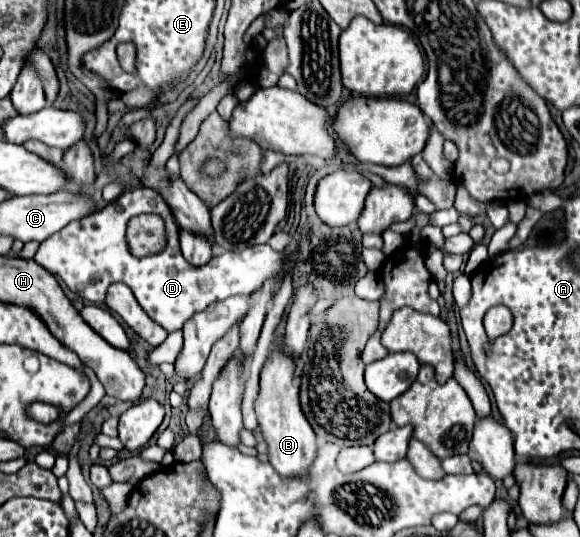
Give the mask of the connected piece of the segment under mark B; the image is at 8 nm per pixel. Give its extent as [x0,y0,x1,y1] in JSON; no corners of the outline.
[256,352,318,478]

